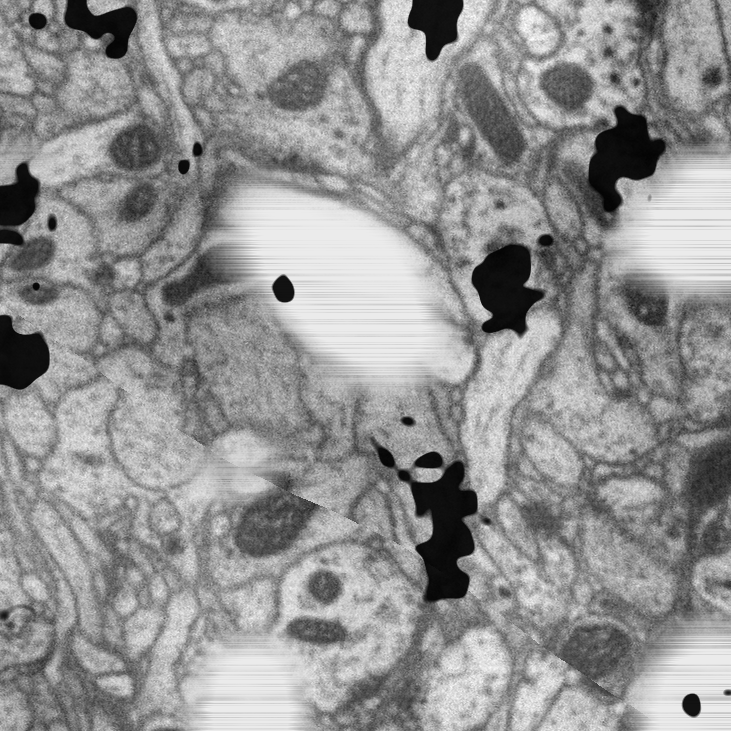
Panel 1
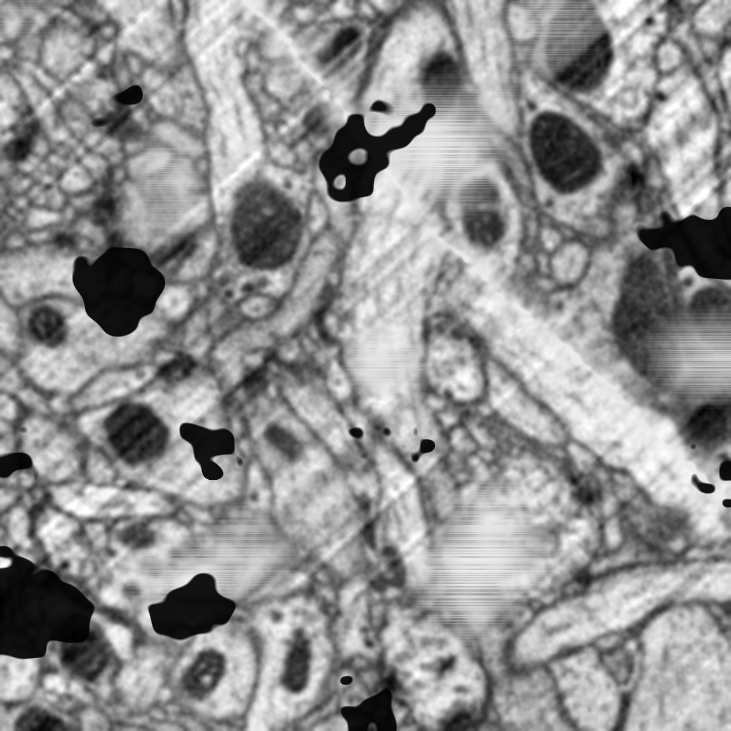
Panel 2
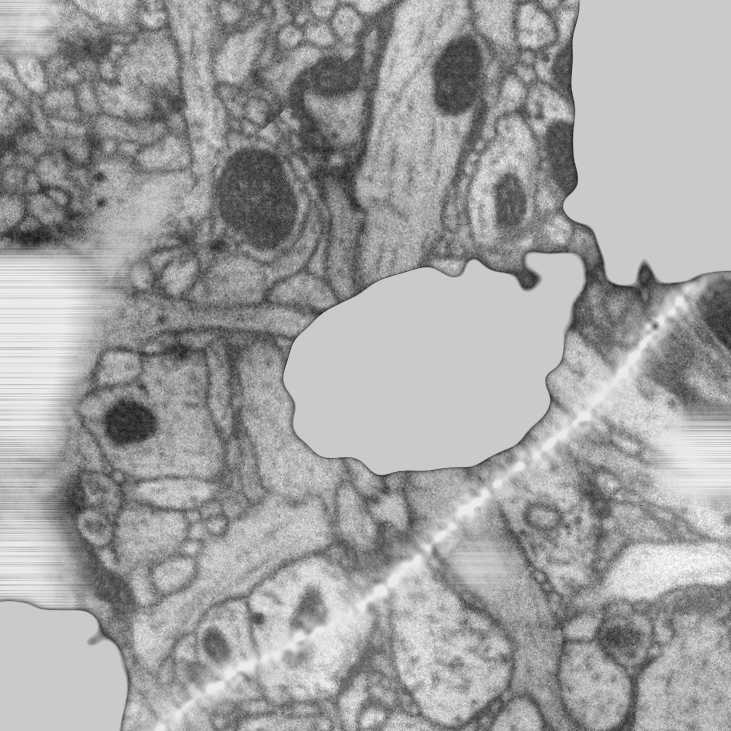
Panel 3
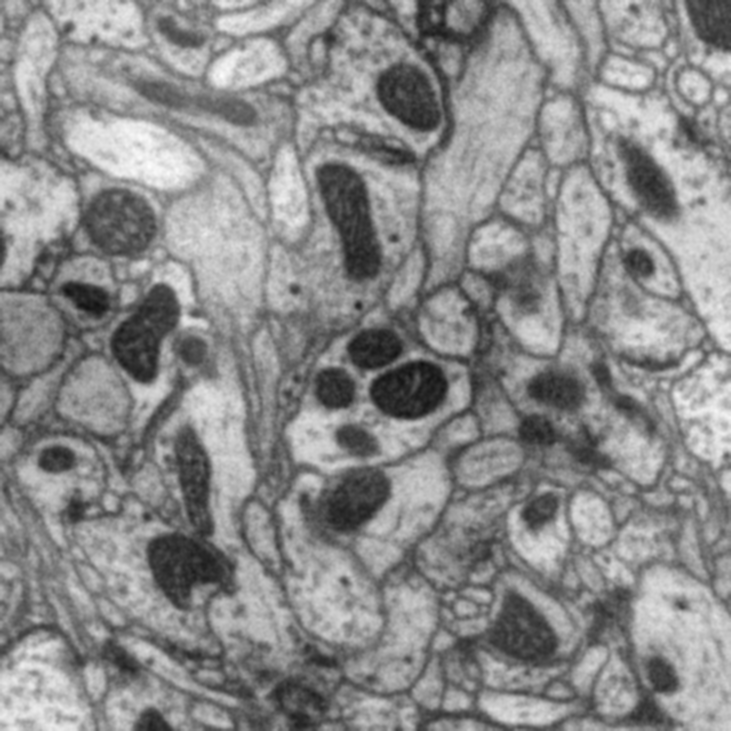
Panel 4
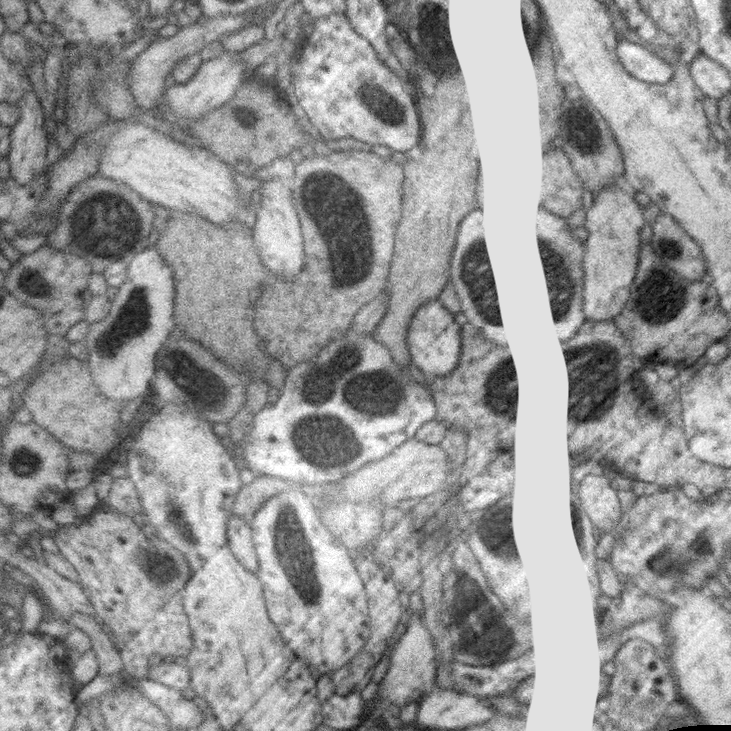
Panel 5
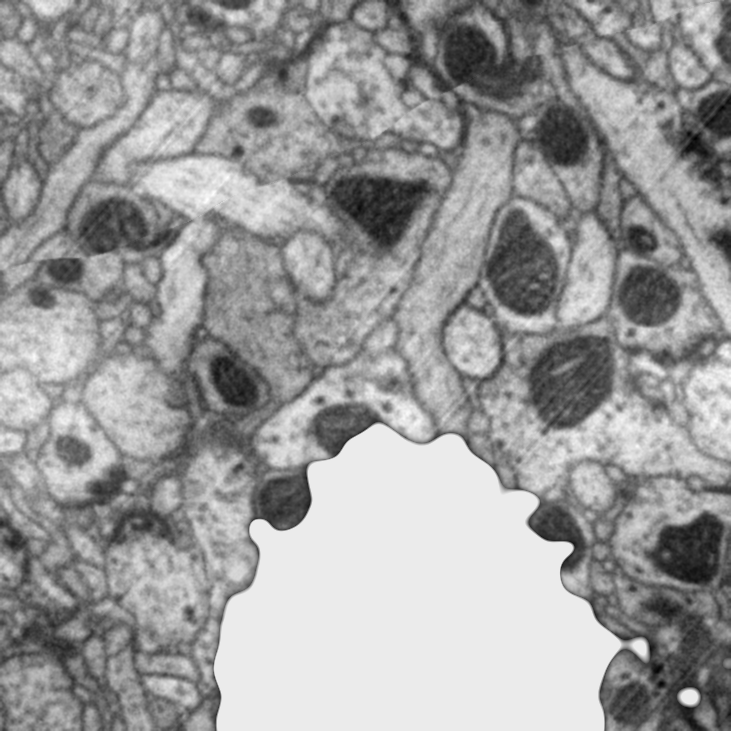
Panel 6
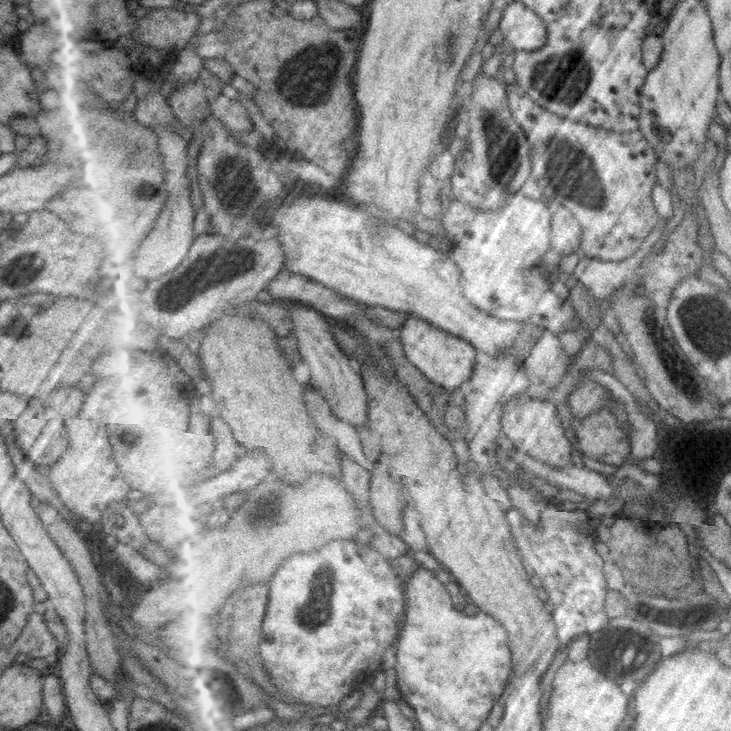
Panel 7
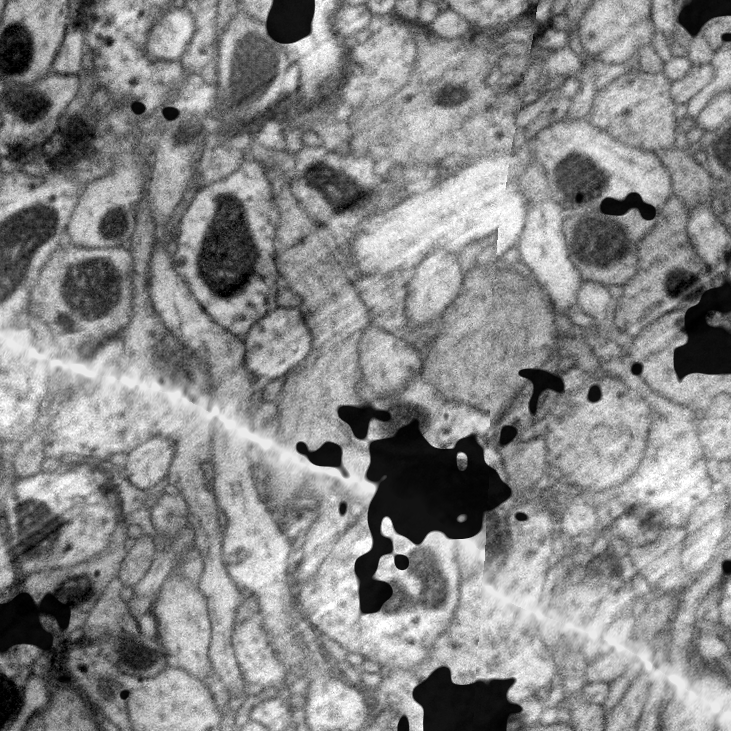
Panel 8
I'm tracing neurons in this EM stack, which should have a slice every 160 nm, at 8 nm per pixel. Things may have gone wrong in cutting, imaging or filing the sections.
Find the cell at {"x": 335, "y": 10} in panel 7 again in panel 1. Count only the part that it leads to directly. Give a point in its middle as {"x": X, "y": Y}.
{"x": 357, "y": 19}

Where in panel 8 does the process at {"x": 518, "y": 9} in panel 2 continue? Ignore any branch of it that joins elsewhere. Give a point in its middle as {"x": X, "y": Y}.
{"x": 168, "y": 40}

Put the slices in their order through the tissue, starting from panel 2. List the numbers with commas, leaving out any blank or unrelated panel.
2, 3, 7, 1, 8, 6, 5, 4

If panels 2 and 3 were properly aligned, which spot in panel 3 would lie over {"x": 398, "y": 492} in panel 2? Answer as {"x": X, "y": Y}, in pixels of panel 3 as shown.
{"x": 396, "y": 480}

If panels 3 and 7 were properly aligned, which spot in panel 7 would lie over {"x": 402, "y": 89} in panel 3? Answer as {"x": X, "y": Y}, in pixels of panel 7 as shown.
{"x": 382, "y": 86}

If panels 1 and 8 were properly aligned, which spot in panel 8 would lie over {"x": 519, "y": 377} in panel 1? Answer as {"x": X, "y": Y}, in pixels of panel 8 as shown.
{"x": 206, "y": 376}

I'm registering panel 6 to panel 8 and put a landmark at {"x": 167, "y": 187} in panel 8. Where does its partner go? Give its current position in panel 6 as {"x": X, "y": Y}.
{"x": 584, "y": 195}

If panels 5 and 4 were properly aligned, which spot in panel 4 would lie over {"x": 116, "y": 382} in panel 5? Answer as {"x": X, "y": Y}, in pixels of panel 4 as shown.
{"x": 147, "y": 380}

